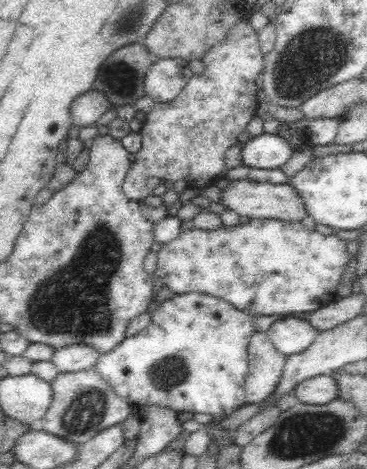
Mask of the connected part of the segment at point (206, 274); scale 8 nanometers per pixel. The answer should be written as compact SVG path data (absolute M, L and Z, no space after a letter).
M249 219L246 224L221 226L217 230L193 227L182 231L171 242L162 244L157 256L155 274L174 293L198 292L214 296L227 301L237 310L258 316L297 316L298 313L311 313L335 302L339 298L339 280L350 258L347 241L341 239L336 232L324 236L318 231L309 230L301 222L275 219Z

